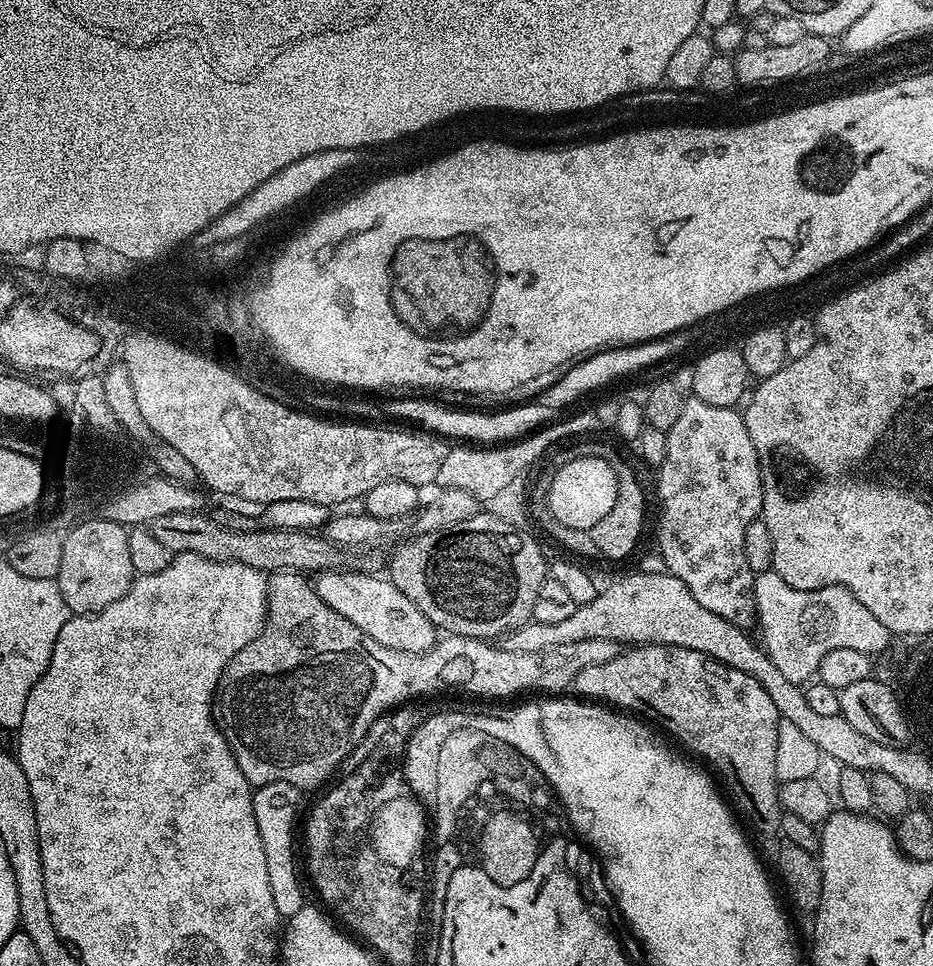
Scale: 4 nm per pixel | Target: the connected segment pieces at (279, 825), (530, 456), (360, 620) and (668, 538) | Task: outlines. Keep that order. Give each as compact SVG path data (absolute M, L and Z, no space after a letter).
M270 782L266 786L255 789L252 793L252 809L254 810L254 822L258 826L258 838L262 838L262 850L266 850L266 870L270 874L270 895L274 897L274 906L281 918L287 918L298 914L306 906L304 900L304 888L300 885L302 872L296 869L296 856L298 860L298 820L296 815L300 812L301 789L290 786L290 782Z
M588 411L584 414L578 414L558 424L551 423L525 438L516 441L500 444L497 446L473 446L474 448L455 448L451 447L446 458L442 460L441 469L435 475L433 483L440 488L458 488L469 490L481 502L487 502L498 496L502 496L509 484L512 484L516 478L524 476L527 469L534 465L554 444L570 438L577 438L589 435L596 429L601 429L600 420L595 413Z
M329 570L319 573L314 583L318 598L330 606L330 610L338 610L346 622L354 622L358 630L362 630L374 642L382 646L390 646L390 650L402 650L410 654L418 654L430 650L436 645L438 629L429 622L426 614L392 585L391 579L380 576L367 576L364 572L340 572Z
M688 398L684 401L682 415L674 426L667 429L668 446L666 458L658 465L660 481L656 488L660 491L660 547L658 553L664 560L667 572L674 578L686 582L686 590L694 594L694 599L701 606L706 606L706 610L718 614L718 618L726 618L726 622L734 622L739 628L751 629L757 623L756 603L752 593L754 583L754 573L746 562L746 528L750 522L754 522L764 510L764 483L762 482L762 470L760 469L760 459L754 450L754 442L750 442L750 430L746 430L746 422L743 415L736 408L723 408L722 406L712 406L710 402L704 402L695 398Z

